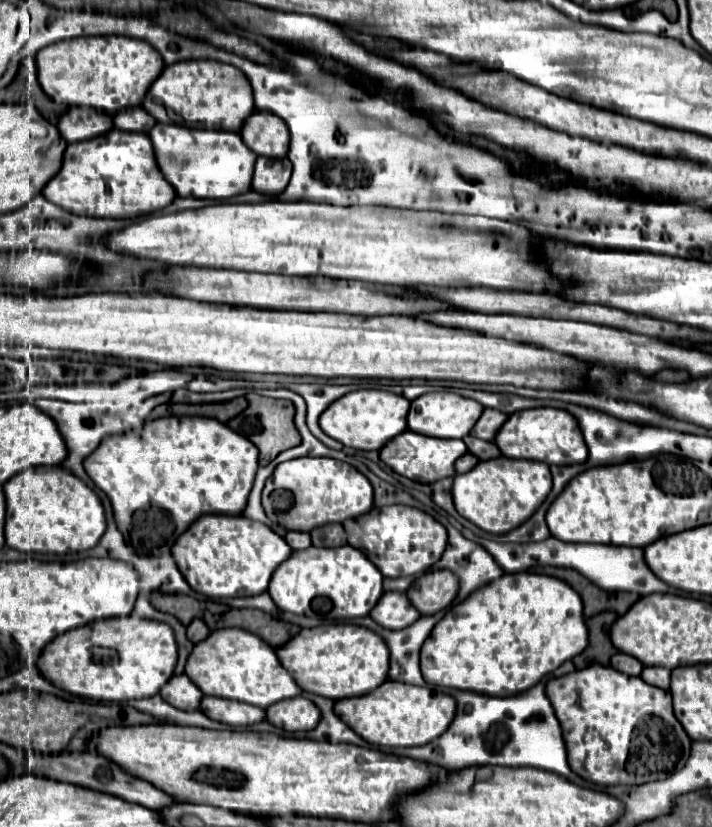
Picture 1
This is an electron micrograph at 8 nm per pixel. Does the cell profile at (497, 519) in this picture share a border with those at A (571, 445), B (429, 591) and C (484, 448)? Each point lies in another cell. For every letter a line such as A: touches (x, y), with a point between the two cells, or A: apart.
A: touches (525, 459)
B: apart
C: touches (491, 458)

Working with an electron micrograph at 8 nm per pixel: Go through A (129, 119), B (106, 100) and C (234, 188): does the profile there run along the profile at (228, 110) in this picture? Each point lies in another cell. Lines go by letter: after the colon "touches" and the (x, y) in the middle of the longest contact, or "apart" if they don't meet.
A: touches (149, 113)
B: touches (157, 77)
C: touches (190, 127)

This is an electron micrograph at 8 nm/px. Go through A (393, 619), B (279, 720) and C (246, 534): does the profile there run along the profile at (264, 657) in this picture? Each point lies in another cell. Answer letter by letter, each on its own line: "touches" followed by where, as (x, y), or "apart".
A: apart
B: touches (283, 700)
C: apart

